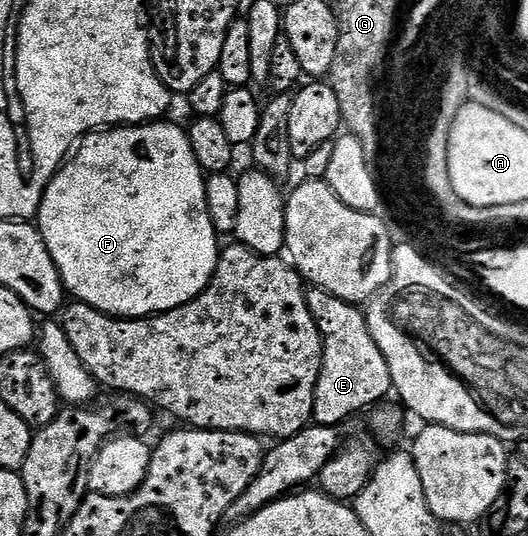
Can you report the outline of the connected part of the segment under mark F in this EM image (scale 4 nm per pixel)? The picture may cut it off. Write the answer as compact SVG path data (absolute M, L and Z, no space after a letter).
M151 122L133 126L115 126L82 137L76 151L58 169L52 182L44 190L44 198L38 207L36 227L48 246L48 254L52 254L52 262L56 262L58 273L67 293L75 301L92 306L97 312L103 312L123 320L144 320L148 316L158 316L162 312L176 310L180 306L192 302L208 287L218 265L220 236L215 232L212 218L208 214L206 176L196 162L196 154L192 154L187 129L185 127L177 128L174 124L166 123Z

